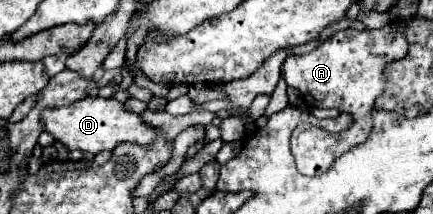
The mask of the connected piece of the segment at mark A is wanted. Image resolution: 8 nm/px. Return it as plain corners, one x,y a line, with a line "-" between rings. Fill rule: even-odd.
390,22
378,30
368,30
368,28
366,30
340,30
340,32
332,34
314,52
304,54
304,56
288,56
286,58
286,62
282,66
282,74
286,78
286,84
298,88
308,106
312,106
312,108
336,108
339,112
350,112
354,116
354,124
348,130
344,130
342,134
336,134
334,142
326,140
326,142
316,142
316,146
294,146
294,140
292,140
292,154
296,158
296,166
302,172
302,162
304,162
304,168
306,168
306,172
302,172
302,174
318,176
318,174
326,172
330,162
338,154
350,150
352,146
356,146
368,138
372,106
374,106
378,94
382,94
386,88
384,68
396,60
402,60
406,54
408,54
408,42
406,42
406,36
402,34
402,22

